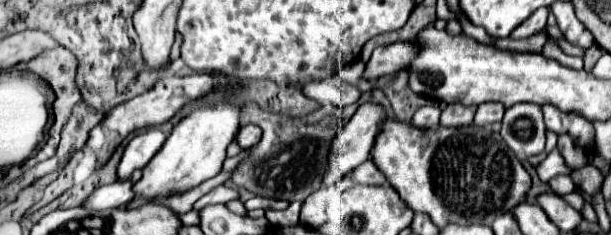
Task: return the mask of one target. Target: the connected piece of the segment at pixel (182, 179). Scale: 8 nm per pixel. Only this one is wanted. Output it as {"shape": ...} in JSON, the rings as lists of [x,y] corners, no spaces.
{"shape":[[[202,100],[188,118],[180,120],[174,126],[160,152],[142,170],[142,178],[132,186],[134,196],[156,200],[174,194],[184,194],[196,188],[200,182],[214,178],[222,170],[222,164],[226,160],[226,148],[238,132],[240,106],[228,102],[216,106],[212,104],[212,100]]]}

